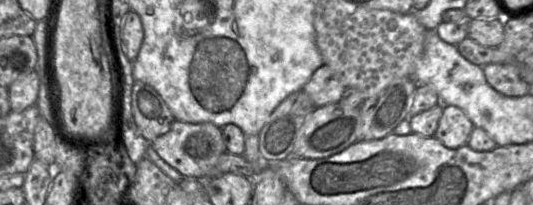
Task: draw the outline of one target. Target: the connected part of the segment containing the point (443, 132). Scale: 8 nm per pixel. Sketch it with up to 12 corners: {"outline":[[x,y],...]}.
{"outline":[[444,105],[434,137],[445,147],[466,145],[474,125]]}

